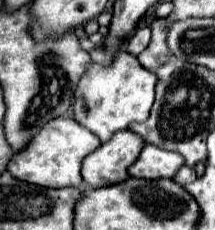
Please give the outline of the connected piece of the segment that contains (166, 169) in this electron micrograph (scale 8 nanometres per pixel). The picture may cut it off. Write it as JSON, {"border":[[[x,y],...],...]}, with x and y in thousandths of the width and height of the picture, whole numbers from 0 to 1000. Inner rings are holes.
{"border":[[[679,630],[651,683],[595,735],[595,770],[763,778],[763,770],[800,770],[847,717],[856,700],[837,691],[837,674],[800,657],[763,657],[726,630]]]}

